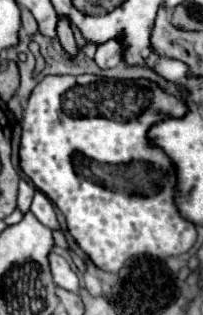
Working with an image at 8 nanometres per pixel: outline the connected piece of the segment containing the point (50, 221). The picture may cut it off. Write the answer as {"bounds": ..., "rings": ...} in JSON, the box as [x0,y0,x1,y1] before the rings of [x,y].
{"bounds":[31,192,59,230],"rings":[[[35,192],[35,198],[33,198],[33,204],[31,204],[31,212],[37,216],[37,220],[41,224],[45,224],[47,228],[51,230],[59,230],[59,220],[57,220],[57,214],[55,214],[55,208],[51,204],[51,200],[43,194],[43,192]]]}

